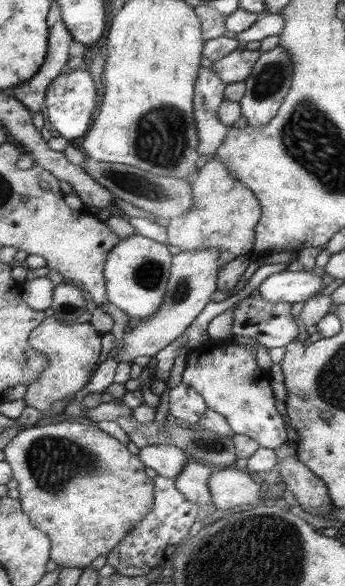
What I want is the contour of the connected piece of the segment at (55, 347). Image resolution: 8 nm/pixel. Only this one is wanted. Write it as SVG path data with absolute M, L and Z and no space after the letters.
M53 316L45 317L38 327L30 331L27 343L31 349L46 356L48 365L32 383L28 383L23 401L26 406L39 412L47 411L51 404L63 398L74 397L76 392L82 389L90 379L93 367L101 362L100 358L100 333L96 332L88 323L63 325Z

